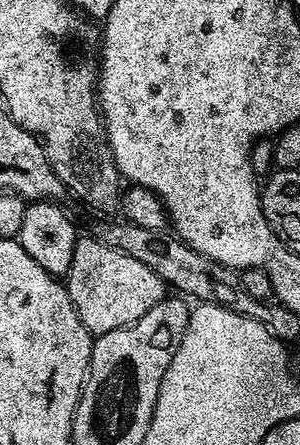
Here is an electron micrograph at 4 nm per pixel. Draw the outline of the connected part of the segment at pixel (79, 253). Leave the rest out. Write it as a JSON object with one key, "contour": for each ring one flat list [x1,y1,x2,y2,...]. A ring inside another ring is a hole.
{"contour":[[95,237,78,238,67,276,69,296,79,313,79,321,96,337,111,329,139,321,147,309,160,303,167,295,167,284,143,261,135,261,127,253,100,243]]}

